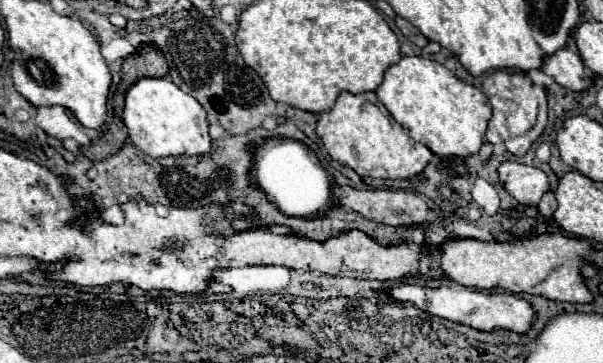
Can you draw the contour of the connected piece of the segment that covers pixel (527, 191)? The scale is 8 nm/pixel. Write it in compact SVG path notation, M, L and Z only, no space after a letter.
M503 162L499 166L499 178L503 188L525 206L537 206L541 196L549 192L547 174L535 166L517 162Z

